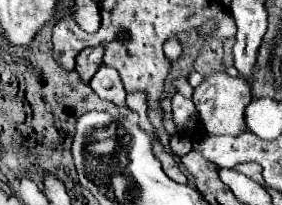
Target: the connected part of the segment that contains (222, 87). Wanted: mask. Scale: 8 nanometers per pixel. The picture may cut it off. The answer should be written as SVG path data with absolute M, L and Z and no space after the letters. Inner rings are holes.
M222 71L210 73L204 81L194 89L192 101L196 103L202 129L210 135L238 135L246 129L244 125L244 109L252 101L252 93L248 91L248 83L240 77L230 77Z

